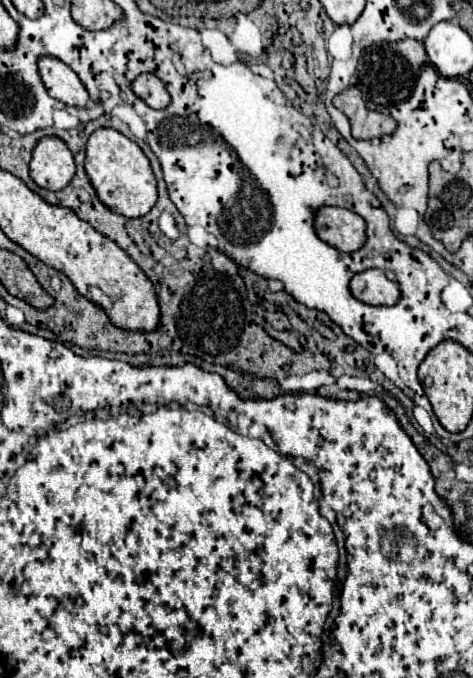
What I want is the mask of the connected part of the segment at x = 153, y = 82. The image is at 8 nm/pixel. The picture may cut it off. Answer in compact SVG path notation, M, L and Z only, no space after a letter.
M139 74L133 82L133 92L155 110L163 110L171 104L171 96L165 84L155 74Z

